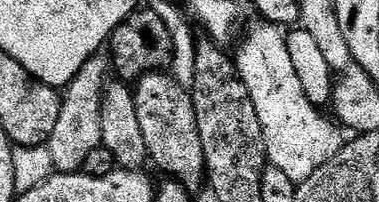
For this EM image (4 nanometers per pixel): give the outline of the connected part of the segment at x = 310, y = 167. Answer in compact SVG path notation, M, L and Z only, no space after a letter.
M260 20L258 24L248 31L237 54L240 79L257 109L269 164L277 167L277 171L285 171L289 179L302 183L339 154L345 137L339 134L340 126L334 120L326 121L319 114L322 113L320 106L314 105L305 95L305 87L301 87L301 79L289 55L287 33L270 21Z

